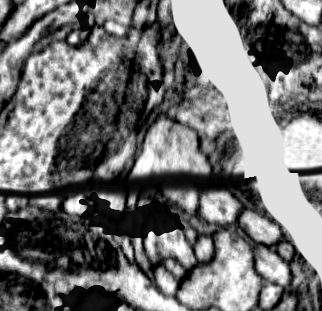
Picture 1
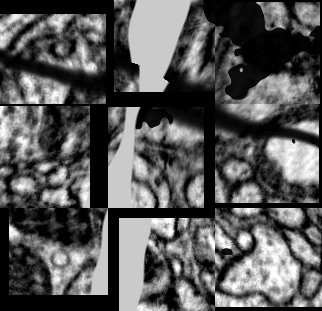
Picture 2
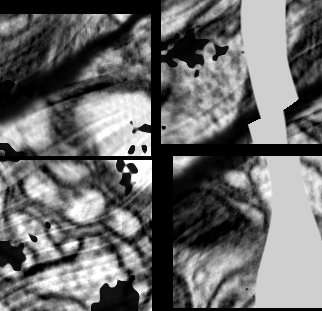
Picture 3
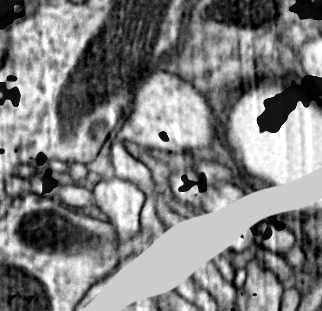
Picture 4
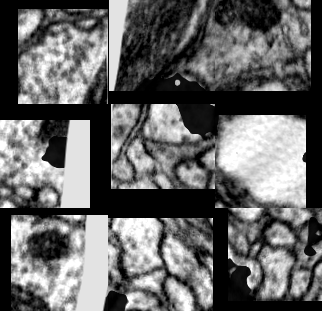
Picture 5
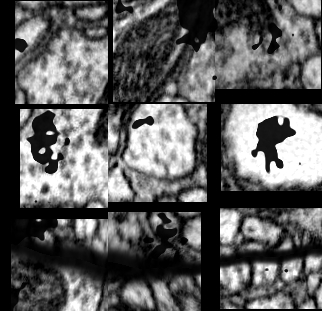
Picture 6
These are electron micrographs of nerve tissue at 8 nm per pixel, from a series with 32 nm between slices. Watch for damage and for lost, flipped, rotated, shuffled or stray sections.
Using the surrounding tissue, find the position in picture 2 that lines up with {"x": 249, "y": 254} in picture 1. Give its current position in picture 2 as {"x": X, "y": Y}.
{"x": 286, "y": 242}

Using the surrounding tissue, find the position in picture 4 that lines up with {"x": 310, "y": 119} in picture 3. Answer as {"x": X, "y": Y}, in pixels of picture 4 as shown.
{"x": 133, "y": 141}

